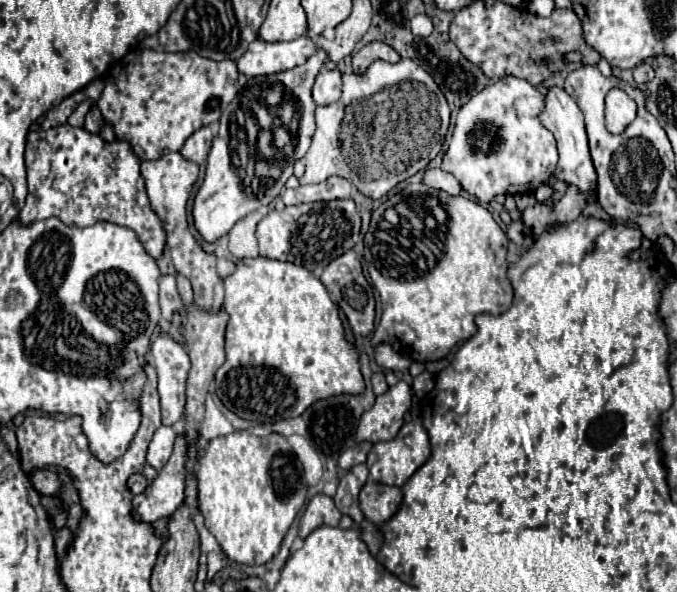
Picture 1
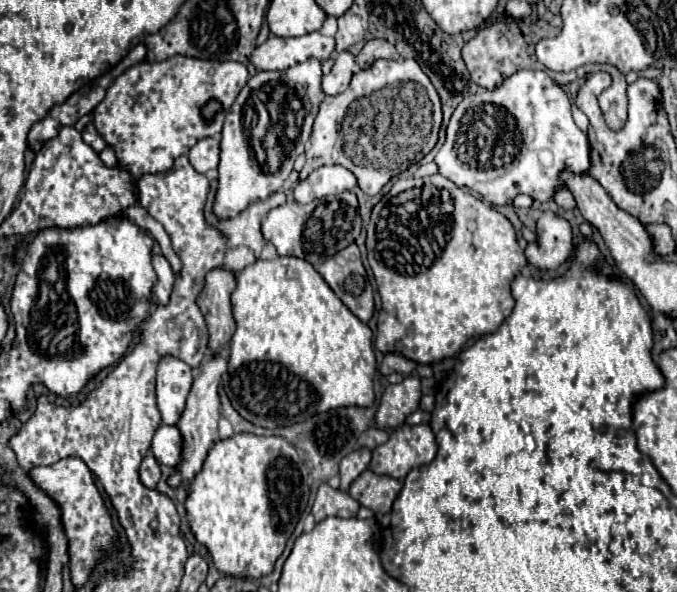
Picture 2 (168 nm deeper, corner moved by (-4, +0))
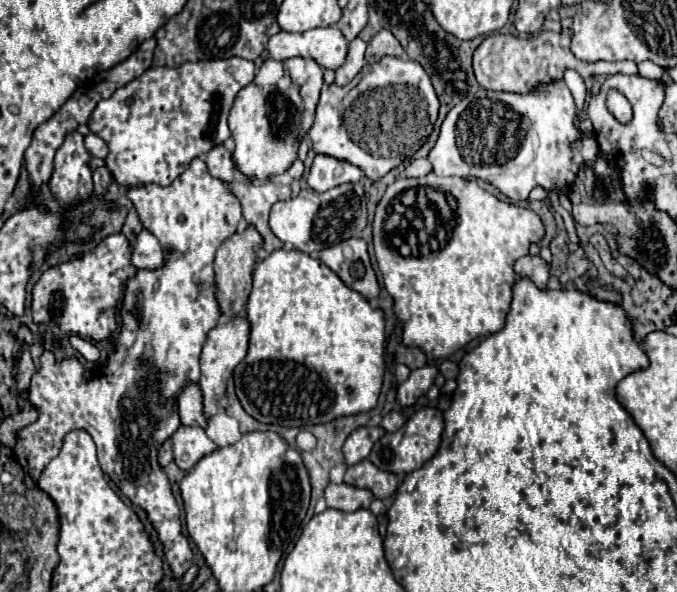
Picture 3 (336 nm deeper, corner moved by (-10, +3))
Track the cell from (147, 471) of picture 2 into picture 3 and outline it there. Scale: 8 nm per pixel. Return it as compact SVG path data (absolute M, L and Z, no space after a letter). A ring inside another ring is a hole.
M166 440L158 450L158 464L162 468L166 468L170 462L172 462L172 444L170 444L170 440Z

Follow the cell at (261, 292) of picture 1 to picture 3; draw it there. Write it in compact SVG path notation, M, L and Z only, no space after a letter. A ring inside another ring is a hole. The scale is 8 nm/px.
M276 250L266 260L262 260L252 274L252 292L246 304L246 320L250 322L250 346L246 358L236 366L234 370L234 384L236 384L236 396L242 404L242 408L264 424L276 424L276 426L296 426L304 428L310 424L324 424L328 420L334 420L336 416L348 416L356 412L370 412L378 404L382 378L384 378L384 314L382 310L374 310L368 300L364 300L358 292L350 290L324 262L310 258L308 254L300 250Z

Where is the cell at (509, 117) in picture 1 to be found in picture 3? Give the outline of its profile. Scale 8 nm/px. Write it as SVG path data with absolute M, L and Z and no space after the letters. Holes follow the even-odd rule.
M552 80L548 84L540 82L534 90L526 94L494 92L480 88L476 94L466 96L448 112L446 120L442 122L438 142L428 154L428 160L432 162L438 176L482 178L496 186L512 202L528 200L530 190L536 186L542 186L546 192L554 190L558 194L564 194L578 176L580 168L592 168L598 158L598 144L594 134L582 134L574 124L576 116L576 102L564 80Z

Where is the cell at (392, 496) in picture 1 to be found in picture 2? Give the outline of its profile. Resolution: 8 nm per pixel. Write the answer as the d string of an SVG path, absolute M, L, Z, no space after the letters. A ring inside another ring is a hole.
M366 469L362 475L354 479L348 493L356 501L360 501L360 505L372 509L374 513L388 513L400 489L402 483L398 479L386 475L374 475L370 469Z

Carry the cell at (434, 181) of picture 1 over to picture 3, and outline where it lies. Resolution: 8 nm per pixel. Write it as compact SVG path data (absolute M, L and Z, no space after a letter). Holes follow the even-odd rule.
M412 160L404 170L404 174L410 178L422 178L430 172L432 172L432 164L428 160Z

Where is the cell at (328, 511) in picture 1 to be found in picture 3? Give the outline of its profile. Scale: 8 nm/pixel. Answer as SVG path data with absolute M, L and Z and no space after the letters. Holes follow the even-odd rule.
M328 484L324 490L324 500L328 508L336 508L342 512L356 512L368 508L374 496L372 492L354 488L350 484Z

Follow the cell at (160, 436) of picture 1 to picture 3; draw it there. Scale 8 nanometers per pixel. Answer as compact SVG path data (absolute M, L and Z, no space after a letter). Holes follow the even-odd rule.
M180 426L172 434L172 450L174 450L174 462L182 470L190 470L200 458L214 452L218 446L206 436L204 428L192 428L192 426Z

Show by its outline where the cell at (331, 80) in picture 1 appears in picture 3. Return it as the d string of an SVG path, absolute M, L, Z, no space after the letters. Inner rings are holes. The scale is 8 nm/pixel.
M360 38L350 42L346 62L336 70L336 84L338 86L346 86L362 70L362 66L366 64L364 50L366 50L366 42L362 42Z

